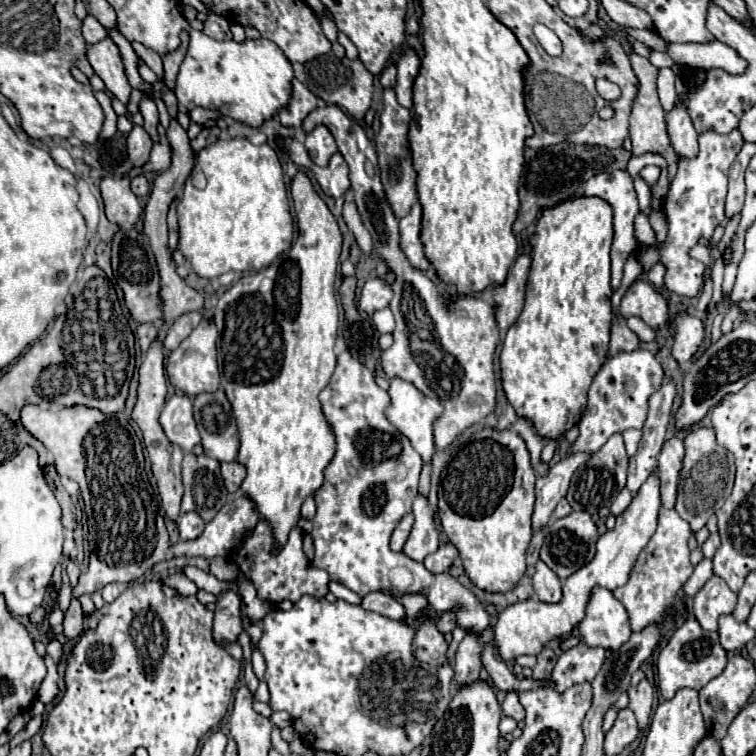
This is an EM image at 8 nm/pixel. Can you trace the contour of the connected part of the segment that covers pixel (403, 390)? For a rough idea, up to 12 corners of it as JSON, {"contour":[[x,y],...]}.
{"contour":[[401,378],[389,380],[387,420],[429,462],[443,406]]}

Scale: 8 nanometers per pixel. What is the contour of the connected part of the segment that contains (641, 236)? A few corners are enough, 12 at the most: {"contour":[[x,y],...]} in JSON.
{"contour":[[645,214],[635,218],[637,242],[657,244],[655,232]]}

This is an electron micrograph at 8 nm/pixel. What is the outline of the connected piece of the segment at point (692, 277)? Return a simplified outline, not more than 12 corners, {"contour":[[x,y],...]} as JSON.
{"contour":[[739,130],[699,134],[663,202],[665,286],[697,298],[705,264],[689,250],[725,220]]}

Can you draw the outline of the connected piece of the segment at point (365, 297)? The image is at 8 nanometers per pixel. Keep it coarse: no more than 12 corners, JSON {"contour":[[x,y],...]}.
{"contour":[[371,278],[361,290],[359,308],[371,316],[387,308],[391,286]]}

